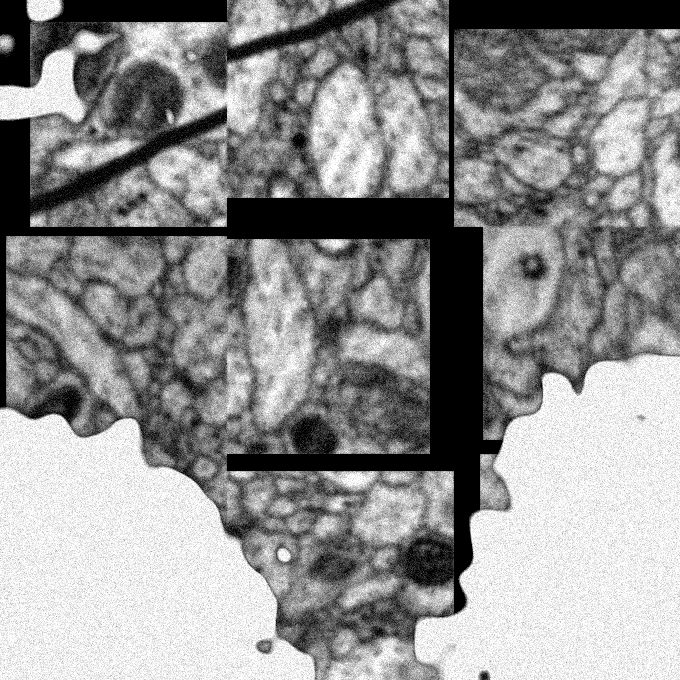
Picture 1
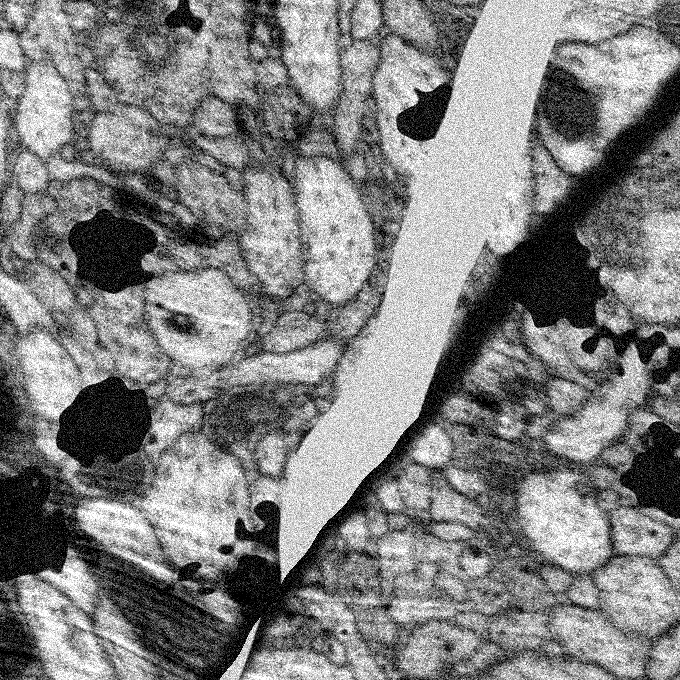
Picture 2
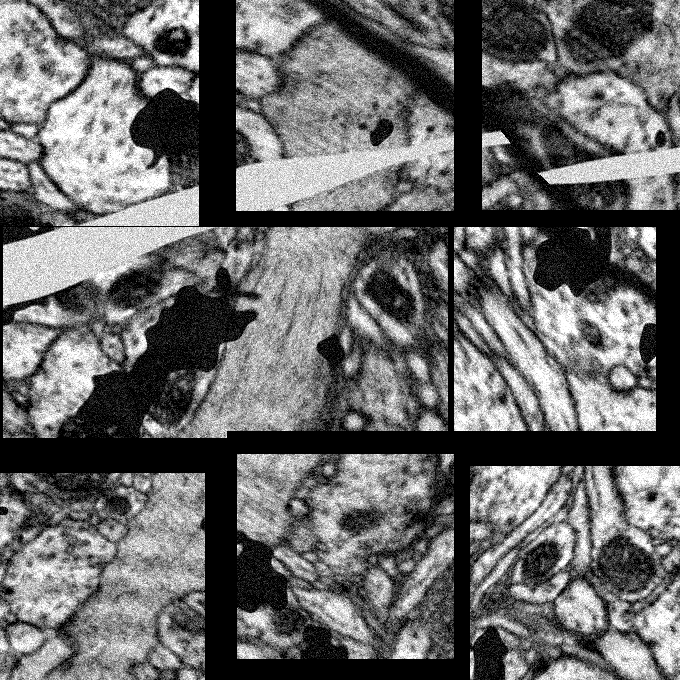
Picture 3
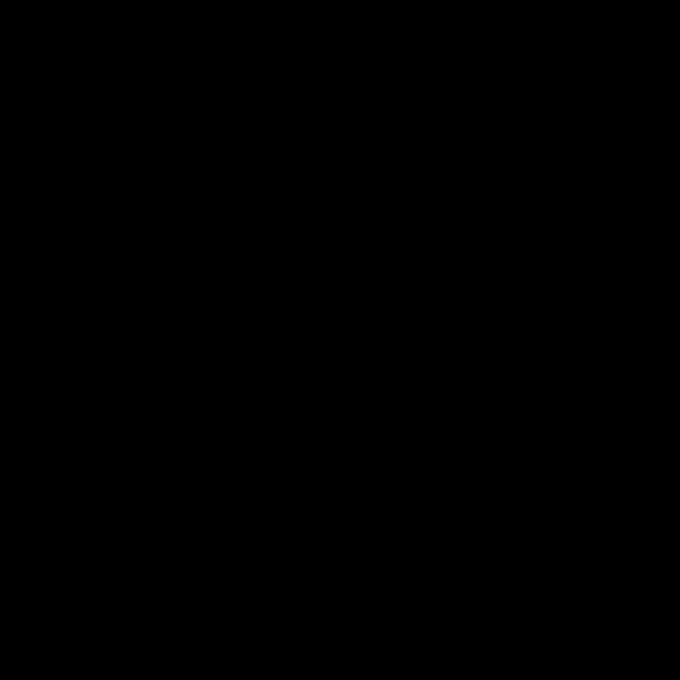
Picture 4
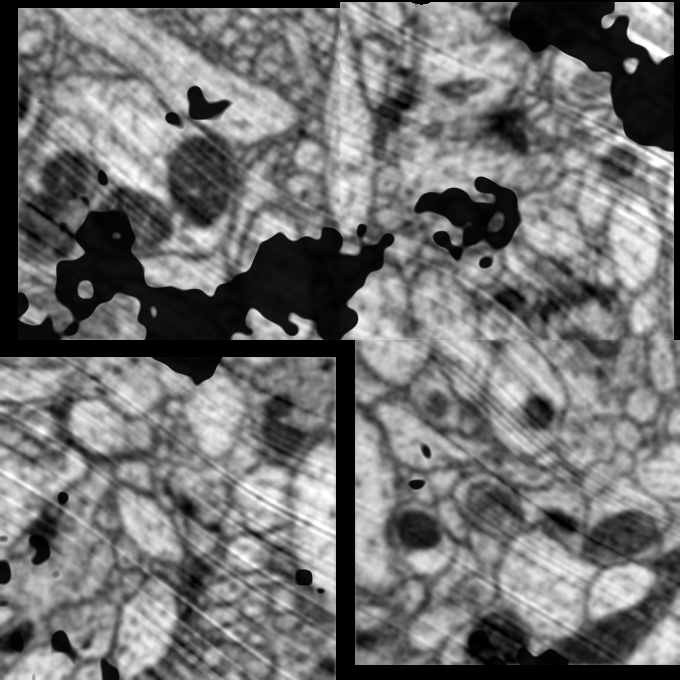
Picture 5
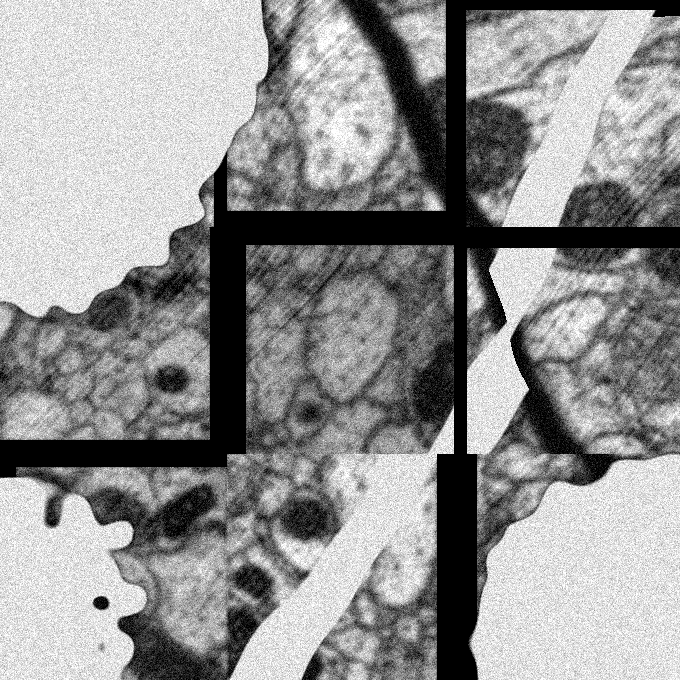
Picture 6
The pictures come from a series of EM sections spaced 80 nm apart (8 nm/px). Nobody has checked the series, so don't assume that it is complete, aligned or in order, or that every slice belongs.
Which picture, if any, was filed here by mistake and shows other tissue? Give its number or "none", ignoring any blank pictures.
3

